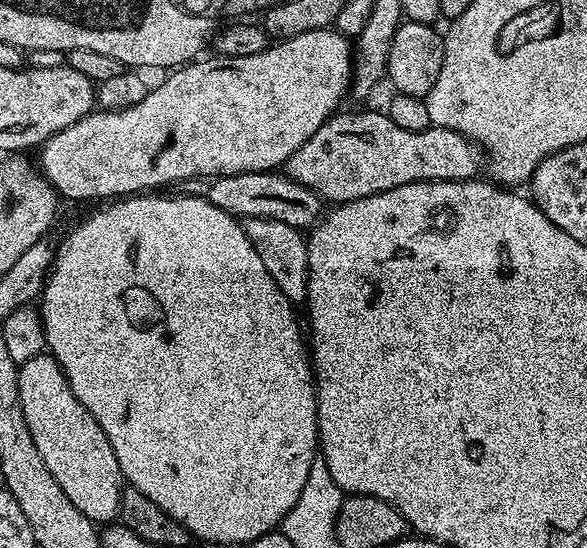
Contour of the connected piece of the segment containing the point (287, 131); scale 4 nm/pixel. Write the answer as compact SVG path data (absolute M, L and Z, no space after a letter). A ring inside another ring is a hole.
M337 29L300 33L291 39L275 42L265 51L256 53L252 57L213 58L199 58L197 61L187 62L185 65L171 70L167 74L170 76L159 87L151 86L147 90L144 101L140 101L140 105L132 105L132 109L120 109L119 111L98 109L80 121L54 132L54 136L46 140L40 148L40 154L42 154L40 170L59 196L63 200L102 199L98 201L113 201L119 197L129 197L145 192L147 189L165 188L162 187L165 183L176 185L181 179L197 175L235 175L249 171L272 171L281 168L290 160L292 153L296 153L296 149L300 149L300 145L304 145L304 141L308 141L308 137L312 137L312 133L316 133L316 129L320 129L320 125L324 125L326 120L341 108L338 106L341 105L342 98L345 97L346 91L348 95L352 87L352 43Z

